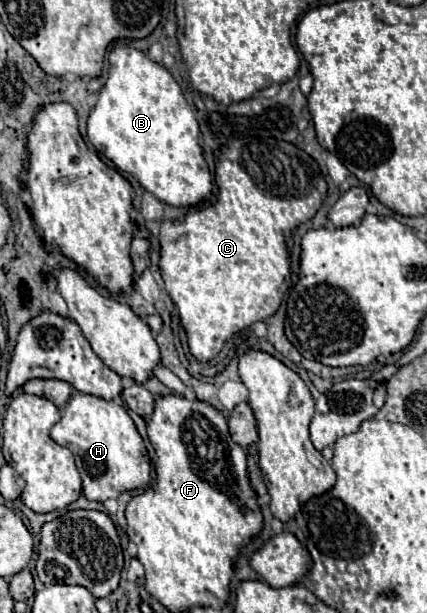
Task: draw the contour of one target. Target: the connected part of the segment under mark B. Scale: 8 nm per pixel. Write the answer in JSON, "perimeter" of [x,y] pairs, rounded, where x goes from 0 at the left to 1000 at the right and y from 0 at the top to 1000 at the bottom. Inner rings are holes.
{"perimeter":[[[269,75],[255,95],[269,95],[274,104],[260,101],[255,131],[237,144],[227,157],[232,160],[227,173],[208,186],[204,196],[208,232],[222,238],[227,248],[255,258],[279,277],[307,284],[344,313],[354,313],[368,326],[396,336],[415,336],[415,339],[461,336],[489,326],[499,310],[499,290],[475,258],[475,245],[466,238],[466,202],[415,131],[396,121],[396,114],[382,104],[349,98],[344,88],[316,82],[311,75]]]}

